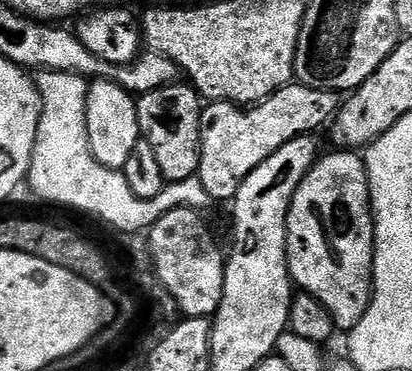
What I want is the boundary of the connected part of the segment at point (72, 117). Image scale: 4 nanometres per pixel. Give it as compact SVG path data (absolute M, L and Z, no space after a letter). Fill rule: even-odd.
M42 70L36 75L35 83L41 97L41 114L27 186L43 201L54 202L57 206L70 206L85 214L94 214L95 217L110 222L117 232L145 232L172 209L189 207L201 212L205 210L204 206L214 205L215 199L207 192L207 188L203 188L200 178L196 176L168 183L163 192L159 192L159 196L151 200L139 200L127 185L124 173L99 164L99 160L95 160L91 152L85 115L89 82L79 74Z

